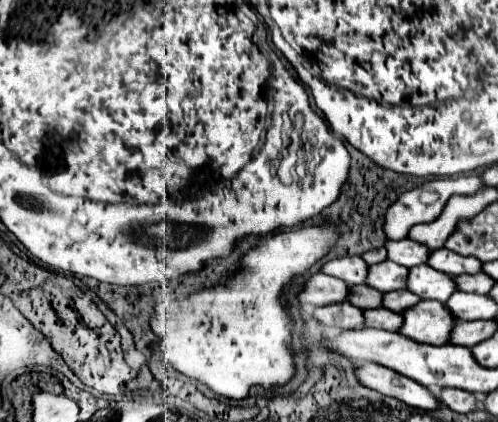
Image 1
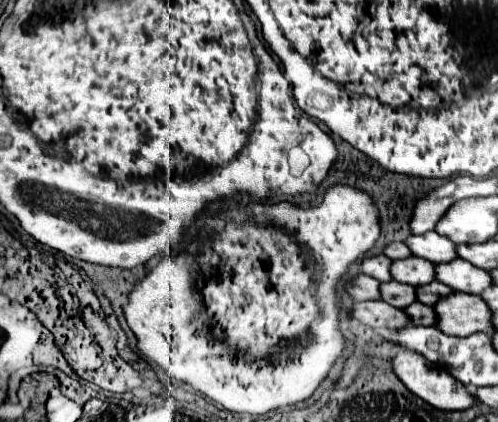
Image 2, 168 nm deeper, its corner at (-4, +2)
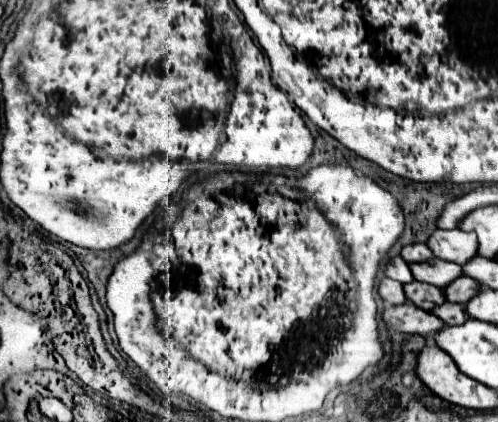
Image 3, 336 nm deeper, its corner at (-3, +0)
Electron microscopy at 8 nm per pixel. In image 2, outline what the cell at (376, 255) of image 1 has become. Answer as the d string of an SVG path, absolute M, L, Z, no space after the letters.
M389 243L389 245L385 245L383 253L385 253L389 259L405 259L405 257L411 255L409 249L405 247L405 243Z

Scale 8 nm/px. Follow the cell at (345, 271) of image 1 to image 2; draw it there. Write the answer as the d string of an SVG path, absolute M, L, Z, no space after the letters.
M385 255L365 257L365 259L361 261L361 273L371 275L371 277L377 279L377 281L389 281L389 279L391 279L391 275L389 275L389 265L391 265L391 259L387 259Z

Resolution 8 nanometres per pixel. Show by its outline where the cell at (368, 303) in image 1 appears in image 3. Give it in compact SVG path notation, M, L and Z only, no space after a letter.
M412 281L408 285L404 285L406 297L420 309L432 311L436 305L444 303L444 289L436 287L436 285L428 285L428 283L420 283L420 281Z

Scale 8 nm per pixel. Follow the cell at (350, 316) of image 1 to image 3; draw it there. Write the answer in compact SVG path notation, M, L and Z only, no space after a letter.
M398 305L398 307L388 307L384 311L384 321L388 329L400 331L400 333L418 333L418 335L434 335L444 327L444 321L436 317L430 311L418 309L416 305Z

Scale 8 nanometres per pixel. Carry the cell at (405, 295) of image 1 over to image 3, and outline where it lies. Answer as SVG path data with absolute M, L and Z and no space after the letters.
M458 277L456 281L452 281L444 293L446 299L452 303L468 303L472 299L472 295L476 295L480 291L480 283L472 281L472 277Z

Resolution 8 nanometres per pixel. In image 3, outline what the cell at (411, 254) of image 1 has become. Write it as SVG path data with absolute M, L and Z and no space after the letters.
M438 229L428 239L428 247L438 259L466 265L472 257L478 255L478 241L474 233L462 229Z

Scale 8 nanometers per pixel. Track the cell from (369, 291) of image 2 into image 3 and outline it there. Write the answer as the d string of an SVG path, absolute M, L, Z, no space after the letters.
M382 279L382 283L380 283L380 295L382 295L382 299L386 299L392 305L410 303L408 297L404 295L404 285L400 281L394 281L394 279Z

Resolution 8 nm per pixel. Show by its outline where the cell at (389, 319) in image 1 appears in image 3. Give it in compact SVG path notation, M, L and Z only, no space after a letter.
M450 301L432 309L432 313L438 315L440 319L444 319L446 325L462 325L464 321L468 321L468 313L464 313L464 305L450 303Z

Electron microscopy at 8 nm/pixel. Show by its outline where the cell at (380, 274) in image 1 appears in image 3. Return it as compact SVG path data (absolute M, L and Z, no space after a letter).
M430 259L424 263L412 263L412 273L414 279L424 281L424 283L432 283L436 287L446 287L448 283L452 283L456 277L462 275L462 267L450 261L442 261L442 259Z

